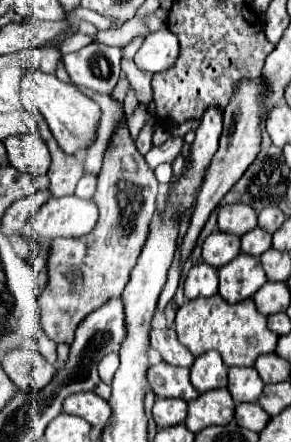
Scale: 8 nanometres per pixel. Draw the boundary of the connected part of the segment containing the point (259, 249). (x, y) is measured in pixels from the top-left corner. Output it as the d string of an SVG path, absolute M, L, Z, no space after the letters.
M256 227L254 231L246 233L242 237L242 251L246 255L254 255L260 257L264 251L268 251L272 247L272 235L260 227Z

